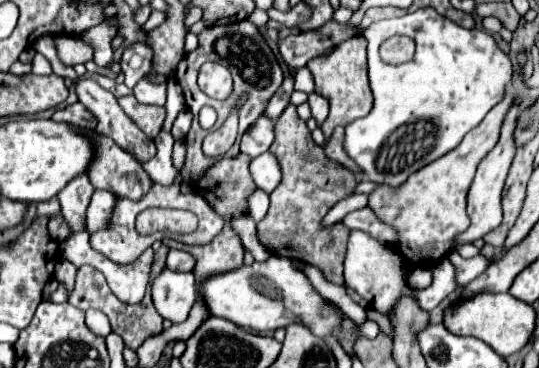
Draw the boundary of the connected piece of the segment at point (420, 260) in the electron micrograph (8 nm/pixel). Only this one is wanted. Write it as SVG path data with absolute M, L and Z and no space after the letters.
M506 93L504 99L496 107L492 107L492 111L484 117L484 123L474 127L464 137L464 141L460 143L460 147L456 147L456 151L412 173L398 187L380 185L374 193L370 193L368 205L376 211L376 215L380 215L384 223L390 223L398 231L396 249L402 253L406 261L414 265L426 265L426 267L430 267L432 263L438 263L452 249L454 235L458 235L460 231L468 227L468 215L466 215L468 187L474 179L478 163L498 143L504 117L514 103L516 103L516 97L512 93Z

